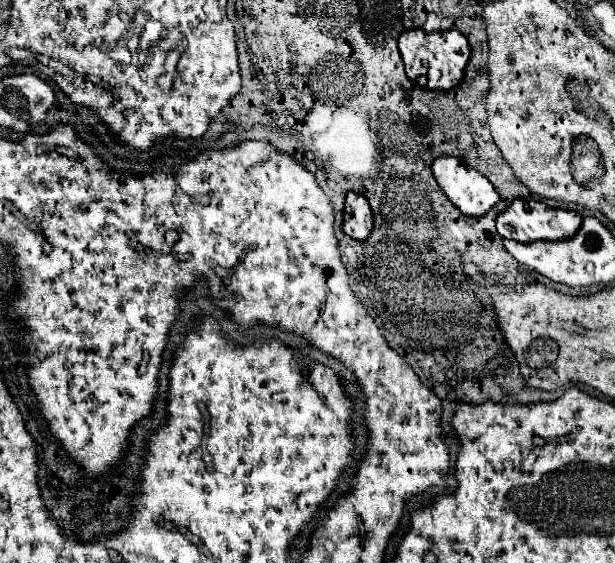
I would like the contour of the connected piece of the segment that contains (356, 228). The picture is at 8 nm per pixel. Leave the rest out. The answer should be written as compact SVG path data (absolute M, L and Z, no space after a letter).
M349 192L345 200L343 232L355 240L365 240L373 230L373 210L361 192Z

